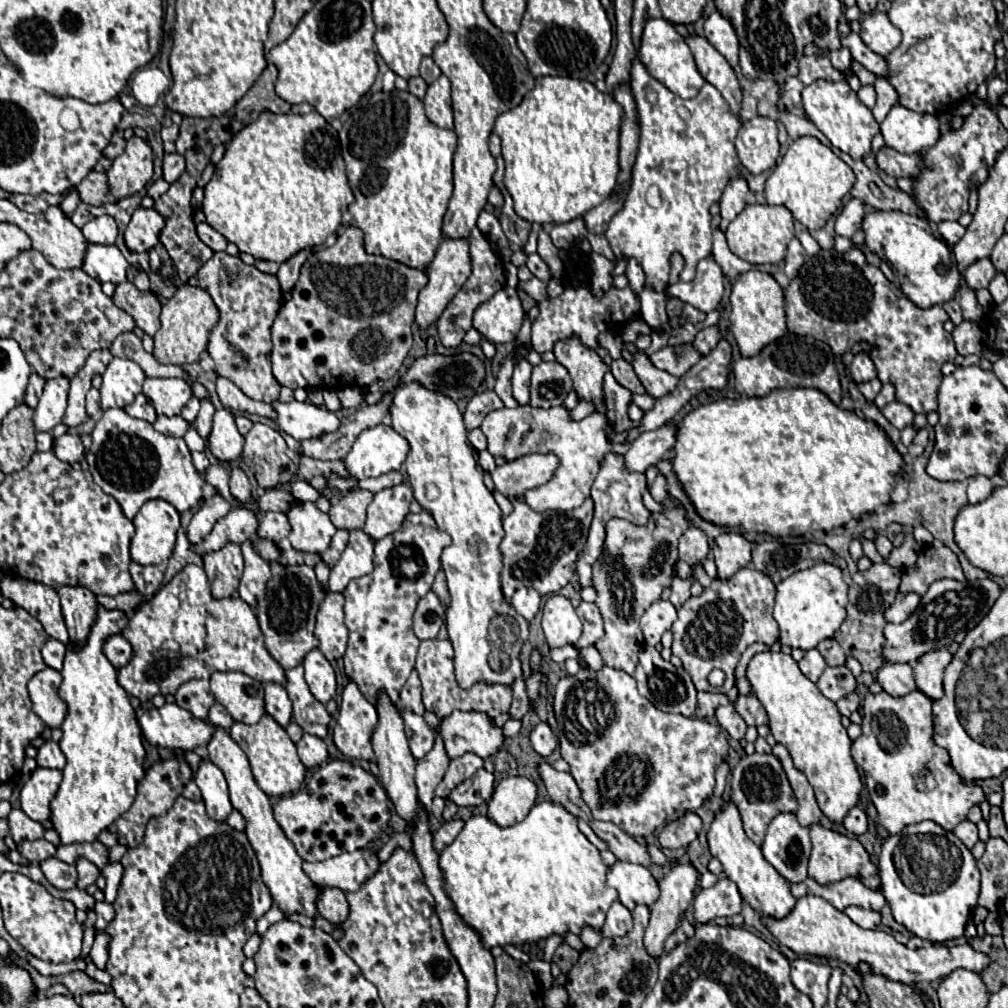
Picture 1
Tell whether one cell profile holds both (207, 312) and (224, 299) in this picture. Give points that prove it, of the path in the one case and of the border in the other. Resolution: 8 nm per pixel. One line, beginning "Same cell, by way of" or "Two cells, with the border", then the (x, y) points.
Two cells, with the border (199, 285), (202, 290), (210, 294), (219, 310), (218, 323), (210, 330), (207, 351)

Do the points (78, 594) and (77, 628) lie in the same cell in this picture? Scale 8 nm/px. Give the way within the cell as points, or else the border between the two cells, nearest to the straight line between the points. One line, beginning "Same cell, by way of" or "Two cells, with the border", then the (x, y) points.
Same cell, by way of (84, 622)

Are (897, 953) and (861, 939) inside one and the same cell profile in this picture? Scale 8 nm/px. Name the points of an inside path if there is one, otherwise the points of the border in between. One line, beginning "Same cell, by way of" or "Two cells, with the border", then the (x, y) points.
Same cell, by way of (898, 950)

